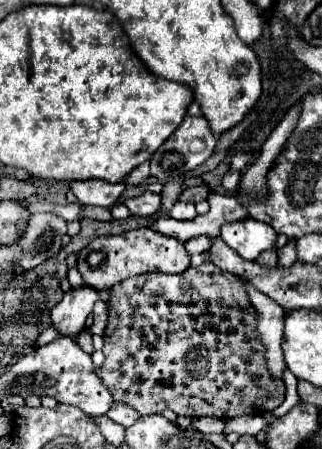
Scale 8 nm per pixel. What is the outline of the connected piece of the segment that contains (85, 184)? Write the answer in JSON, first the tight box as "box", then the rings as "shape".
{"box":[69,181,125,207],"shape":[[[71,181],[69,189],[75,193],[77,201],[83,205],[101,205],[101,207],[111,207],[117,203],[121,193],[125,191],[123,183],[107,183],[107,181]]]}

